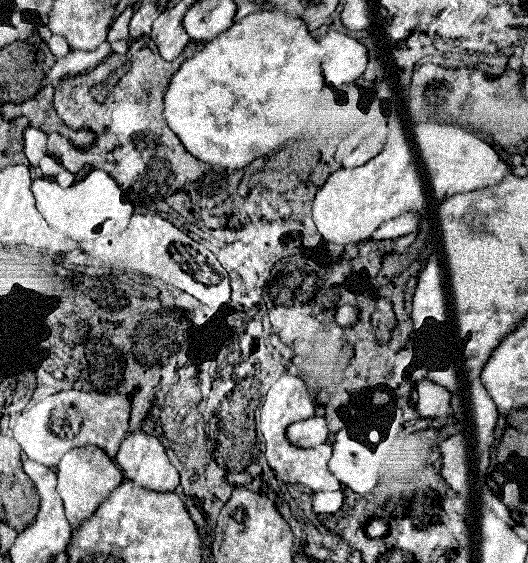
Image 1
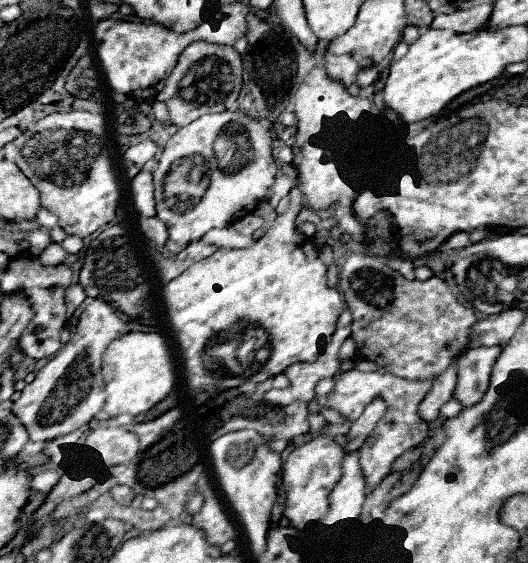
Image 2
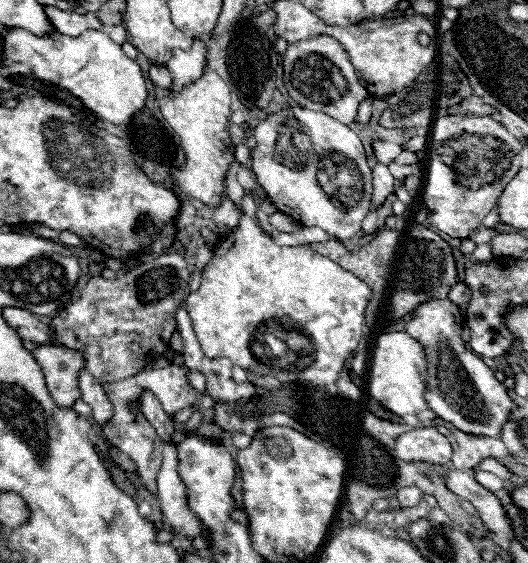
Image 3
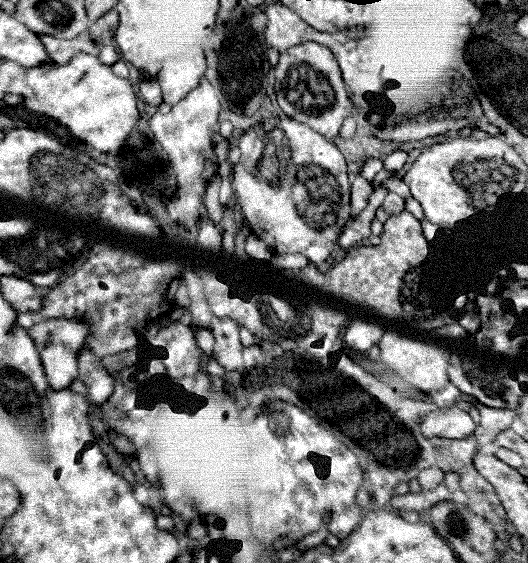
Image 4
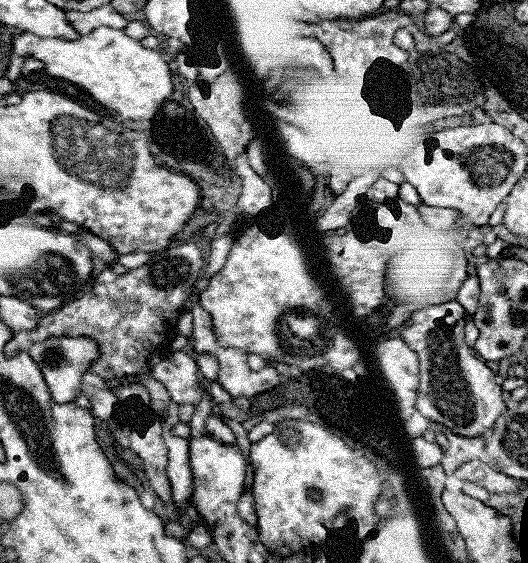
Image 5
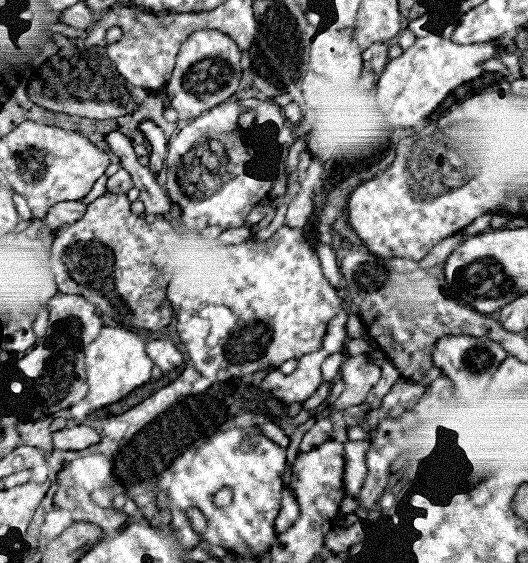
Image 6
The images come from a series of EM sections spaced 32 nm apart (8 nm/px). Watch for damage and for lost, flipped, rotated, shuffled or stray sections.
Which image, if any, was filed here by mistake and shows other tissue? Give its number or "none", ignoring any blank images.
1

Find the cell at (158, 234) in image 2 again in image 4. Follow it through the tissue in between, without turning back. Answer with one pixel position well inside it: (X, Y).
(353, 232)

